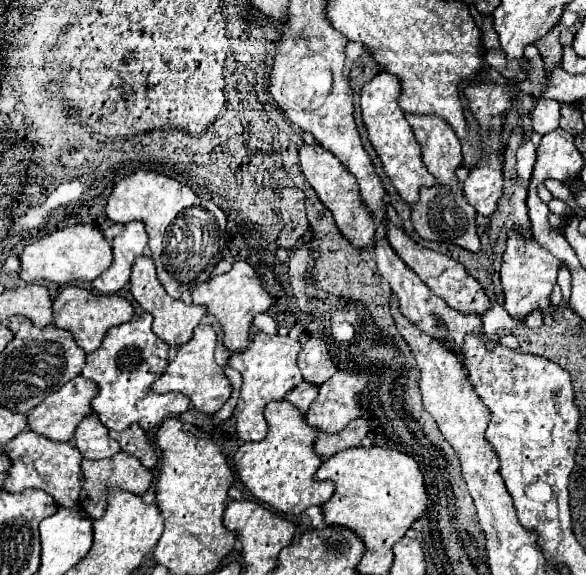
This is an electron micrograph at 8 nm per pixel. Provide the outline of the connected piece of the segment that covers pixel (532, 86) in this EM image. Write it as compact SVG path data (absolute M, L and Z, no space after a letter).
M533 45L525 48L524 56L530 60L530 74L528 76L530 83L527 91L532 97L539 98L542 96L542 90L546 87L546 76L543 68L543 59L538 49Z

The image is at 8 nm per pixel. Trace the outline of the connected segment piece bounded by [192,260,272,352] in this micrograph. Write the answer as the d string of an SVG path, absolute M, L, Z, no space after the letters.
M238 260L230 272L214 276L214 278L202 282L200 286L196 286L192 292L192 302L208 306L208 312L214 314L218 318L220 326L224 328L224 346L228 350L238 352L248 346L248 342L250 342L248 332L250 332L252 320L256 314L266 312L272 306L272 296L266 292L264 282L256 274L256 270L248 262Z

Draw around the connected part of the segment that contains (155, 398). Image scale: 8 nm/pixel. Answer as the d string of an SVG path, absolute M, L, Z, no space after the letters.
M146 312L138 320L110 328L102 346L86 356L82 374L94 380L100 388L100 394L92 400L92 410L100 416L108 430L122 432L132 424L140 424L146 432L150 432L168 416L178 416L188 408L188 396L182 396L180 392L156 394L152 390L152 384L168 366L168 352L170 346L152 332L152 316Z

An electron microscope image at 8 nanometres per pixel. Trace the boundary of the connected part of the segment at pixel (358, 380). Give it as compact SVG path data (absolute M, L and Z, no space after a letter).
M338 370L330 380L326 380L320 386L318 398L312 402L312 408L306 412L306 418L312 426L316 426L322 432L340 432L344 430L352 420L362 416L360 406L360 394L372 380L372 372L356 372L356 370Z

